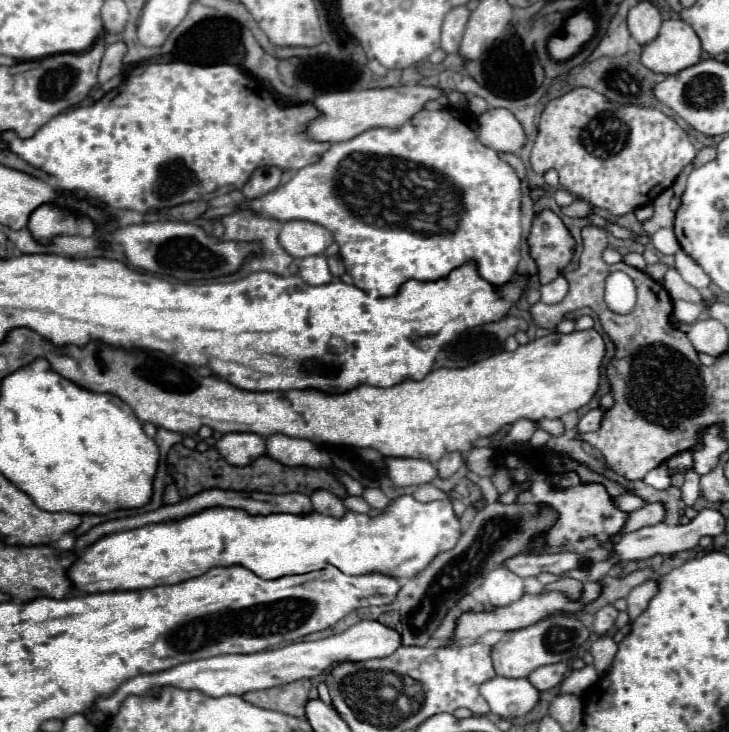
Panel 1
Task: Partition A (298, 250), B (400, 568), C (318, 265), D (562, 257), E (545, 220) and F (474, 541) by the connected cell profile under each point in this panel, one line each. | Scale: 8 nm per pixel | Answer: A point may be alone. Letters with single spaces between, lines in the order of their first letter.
A
B
C
D E
F

